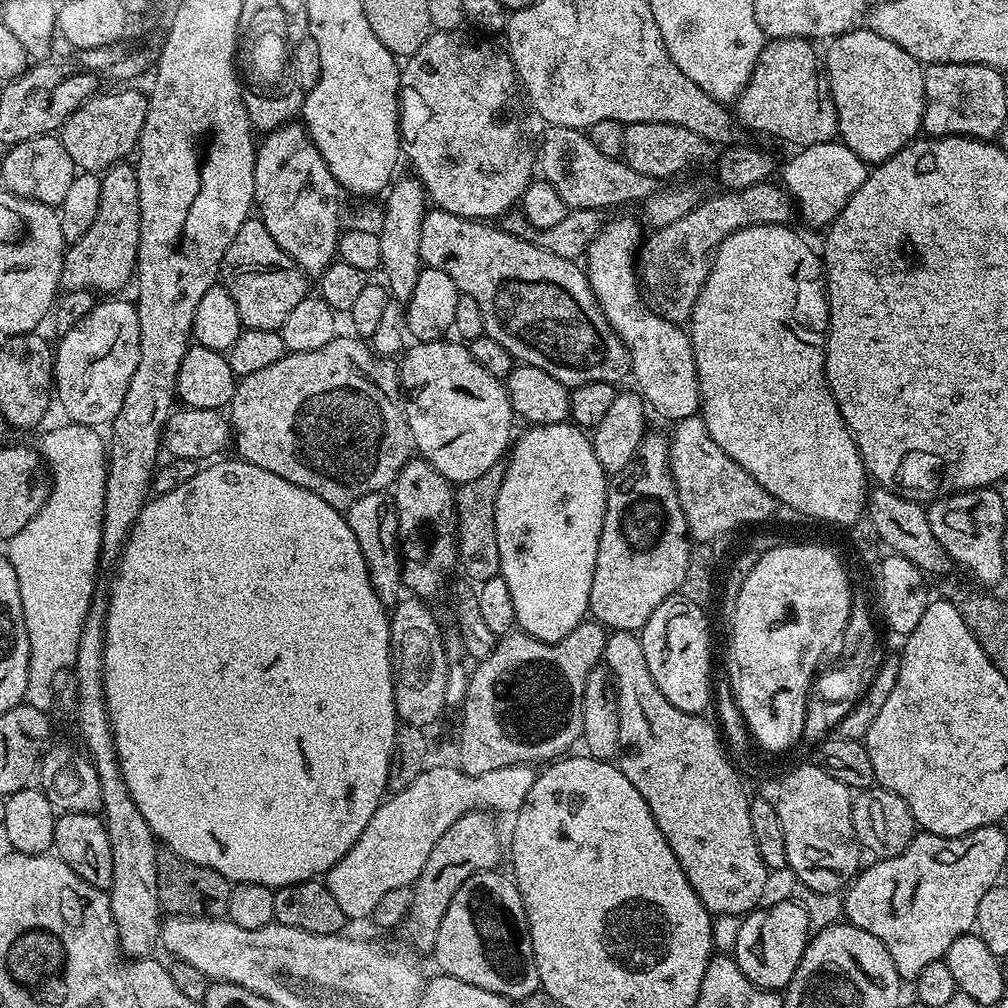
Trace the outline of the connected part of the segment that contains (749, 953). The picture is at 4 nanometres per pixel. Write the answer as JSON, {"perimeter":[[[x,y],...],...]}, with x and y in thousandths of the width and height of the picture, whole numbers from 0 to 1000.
{"perimeter":[[[780,893],[762,900],[754,899],[735,912],[728,951],[736,966],[752,979],[778,982],[792,962],[803,932],[802,908],[795,897]]]}

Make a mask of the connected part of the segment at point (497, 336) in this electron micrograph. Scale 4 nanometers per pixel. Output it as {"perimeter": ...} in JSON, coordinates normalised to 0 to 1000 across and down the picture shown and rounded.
{"perimeter":[[[422,209],[417,229],[418,259],[426,266],[446,272],[446,276],[450,276],[450,284],[474,300],[478,307],[480,332],[502,343],[509,358],[534,363],[534,367],[550,371],[550,375],[564,387],[581,379],[614,382],[615,376],[625,369],[623,348],[615,338],[615,332],[605,323],[585,284],[582,269],[572,259],[554,256],[554,252],[546,252],[546,248],[538,248],[532,242],[506,233],[499,225],[488,224],[484,220],[465,218],[462,214],[451,214],[445,210]]]}

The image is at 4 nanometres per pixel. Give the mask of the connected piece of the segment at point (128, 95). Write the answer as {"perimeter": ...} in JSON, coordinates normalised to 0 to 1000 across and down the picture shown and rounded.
{"perimeter":[[[123,85],[118,88],[120,91],[103,91],[100,95],[88,94],[60,126],[58,137],[80,172],[102,172],[111,163],[126,160],[136,150],[147,112],[147,96],[131,86],[135,85]]]}

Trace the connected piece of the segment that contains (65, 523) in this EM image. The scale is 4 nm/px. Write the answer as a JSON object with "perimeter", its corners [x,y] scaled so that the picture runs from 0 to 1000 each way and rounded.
{"perimeter":[[[52,423],[47,426],[44,433],[44,444],[42,443],[42,451],[44,453],[44,459],[50,465],[50,475],[52,477],[52,488],[48,492],[47,501],[34,513],[30,518],[26,518],[26,522],[22,522],[22,526],[18,526],[18,530],[14,530],[12,535],[7,537],[6,551],[10,562],[14,562],[14,569],[18,569],[18,585],[22,589],[22,609],[24,610],[24,616],[26,617],[26,629],[28,630],[28,636],[30,637],[30,661],[28,662],[28,680],[24,686],[23,697],[29,698],[37,704],[44,707],[51,707],[52,697],[58,694],[58,688],[54,685],[54,669],[58,669],[58,665],[63,663],[70,664],[75,657],[75,650],[77,649],[77,633],[81,629],[81,621],[83,620],[83,614],[85,609],[89,605],[89,597],[91,596],[91,588],[96,586],[97,579],[95,579],[95,563],[100,563],[99,558],[99,535],[101,534],[101,522],[99,521],[99,513],[101,511],[101,505],[103,502],[103,491],[105,490],[105,474],[107,473],[107,444],[104,443],[99,448],[99,458],[89,458],[89,454],[83,454],[83,448],[81,448],[81,454],[77,454],[77,446],[73,446],[73,442],[79,442],[77,438],[75,440],[62,440],[62,437],[58,437],[60,431],[58,431],[58,424]]]}

